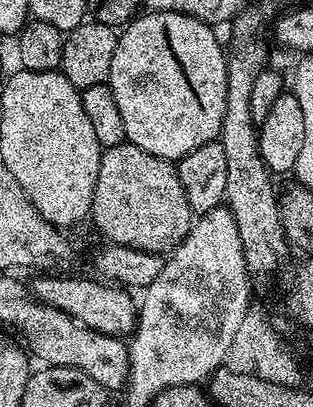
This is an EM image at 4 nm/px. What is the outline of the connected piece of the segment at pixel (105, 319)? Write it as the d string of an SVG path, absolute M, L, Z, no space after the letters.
M39 274L35 281L30 281L32 296L43 304L53 306L77 323L84 324L89 330L106 336L127 338L134 333L137 319L137 300L130 291L98 278L86 280L83 276L59 276L63 274Z

